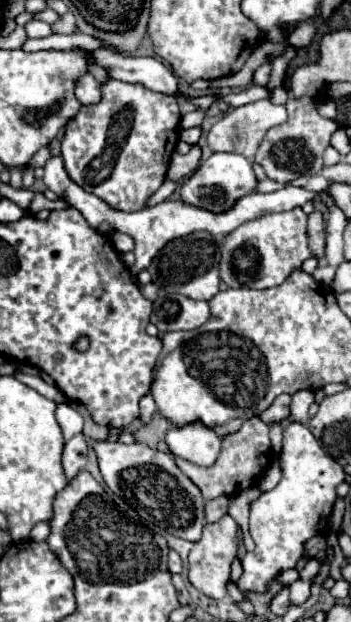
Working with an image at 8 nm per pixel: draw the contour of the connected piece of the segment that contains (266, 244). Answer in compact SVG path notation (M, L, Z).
M301 208L267 214L251 220L223 236L221 240L221 280L229 288L273 288L283 284L291 272L299 270L301 264L311 256L307 242L307 214Z

